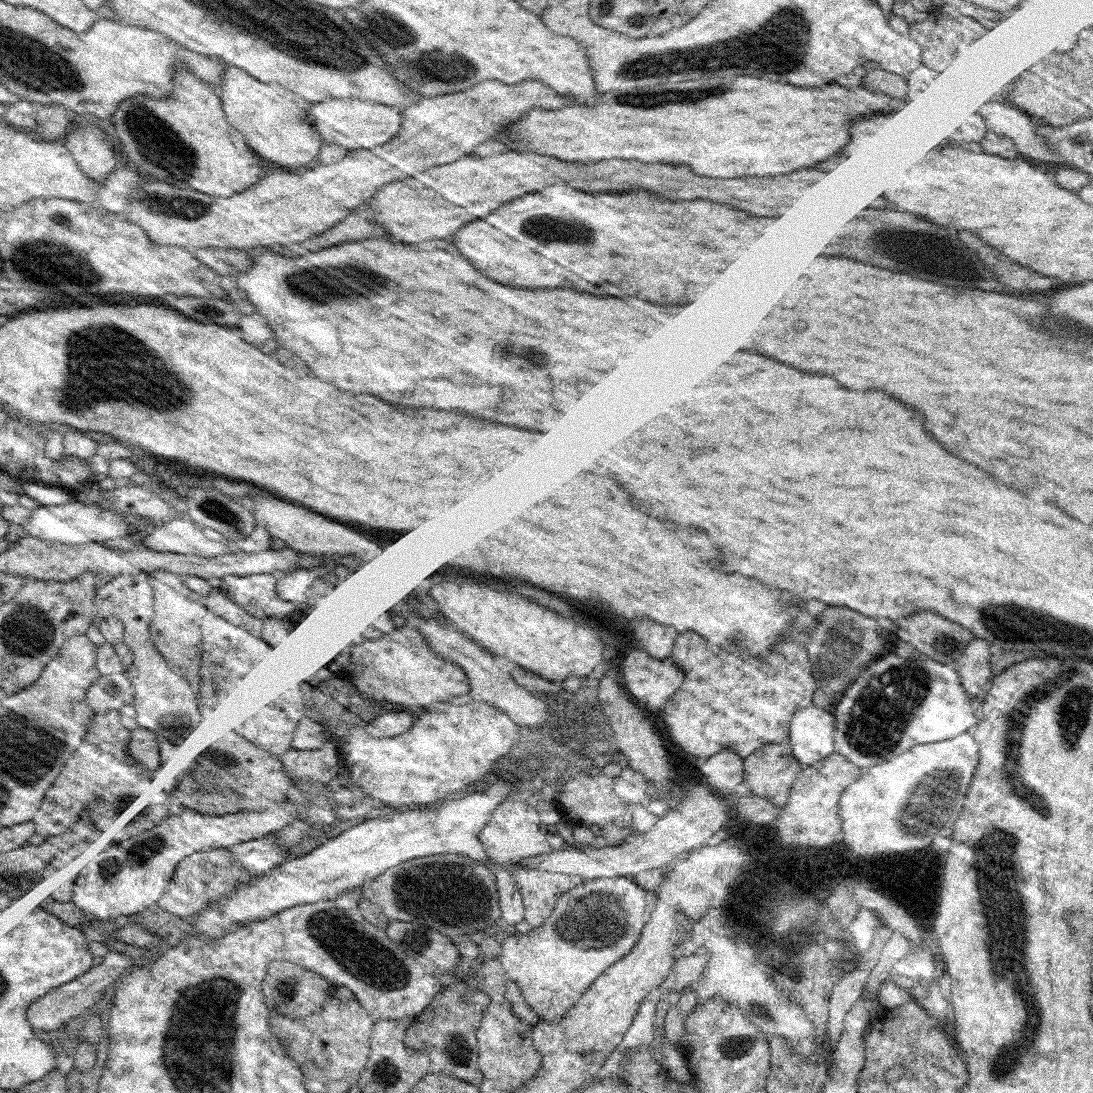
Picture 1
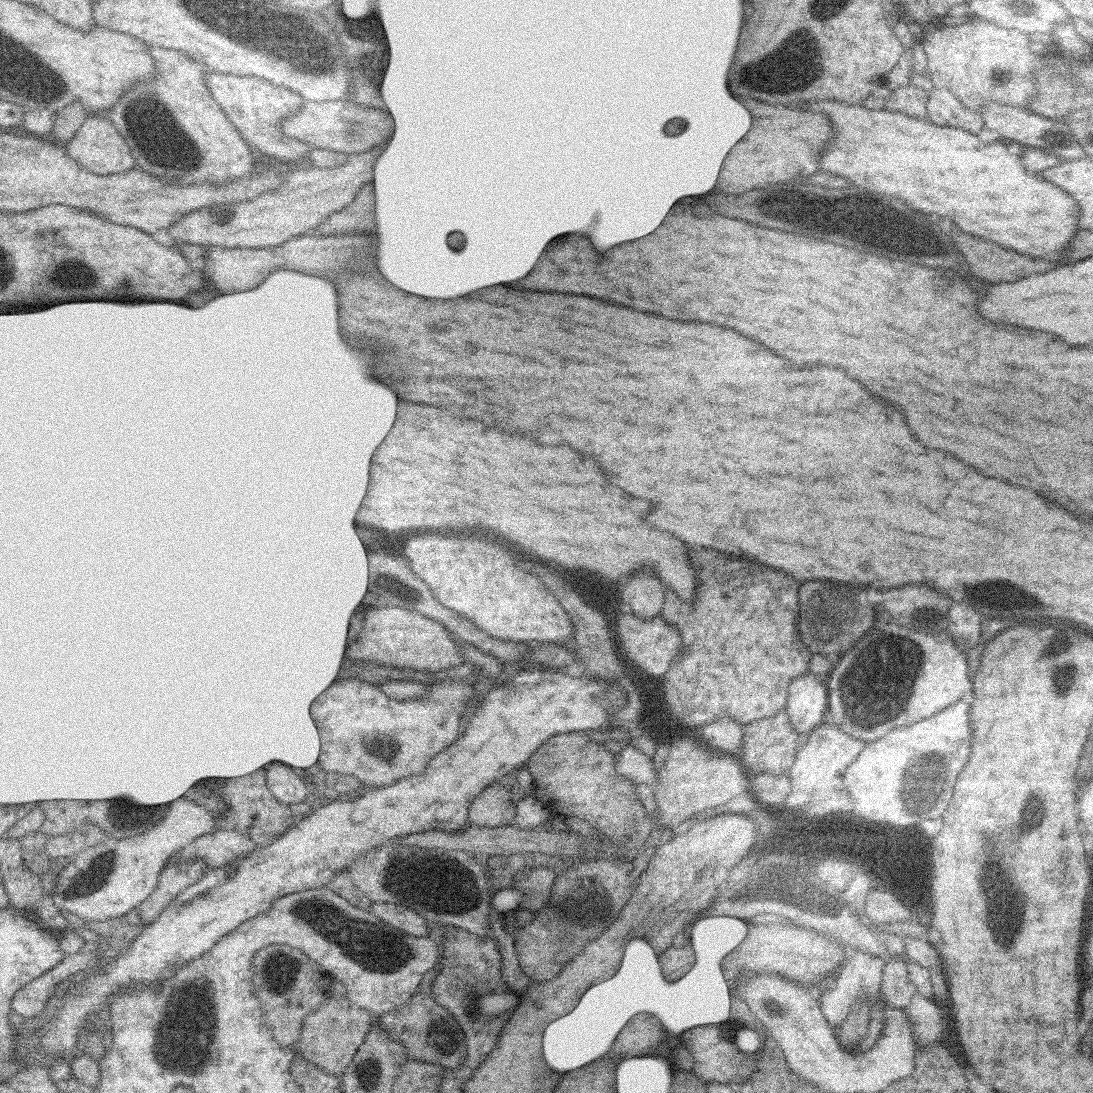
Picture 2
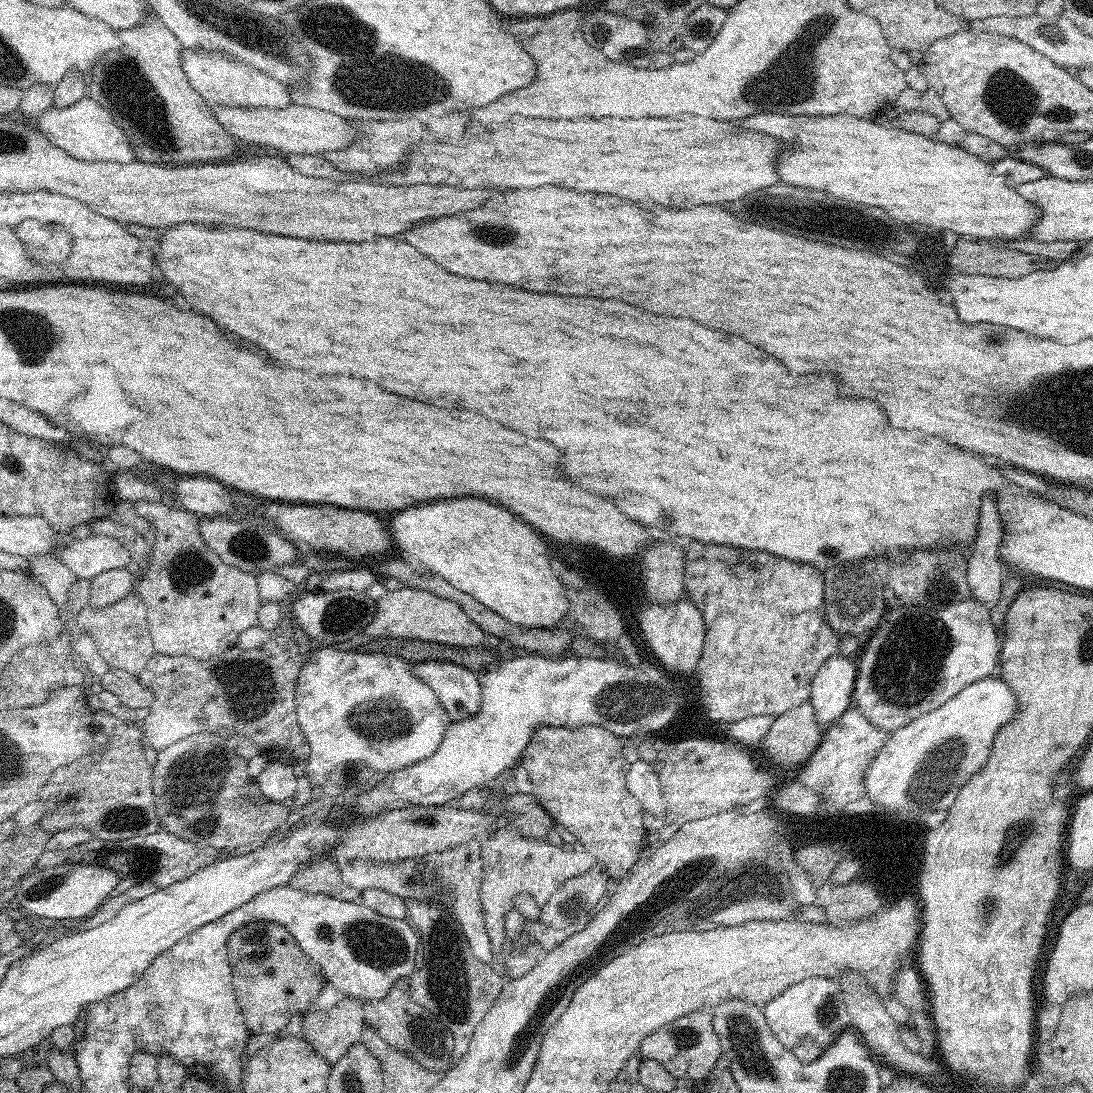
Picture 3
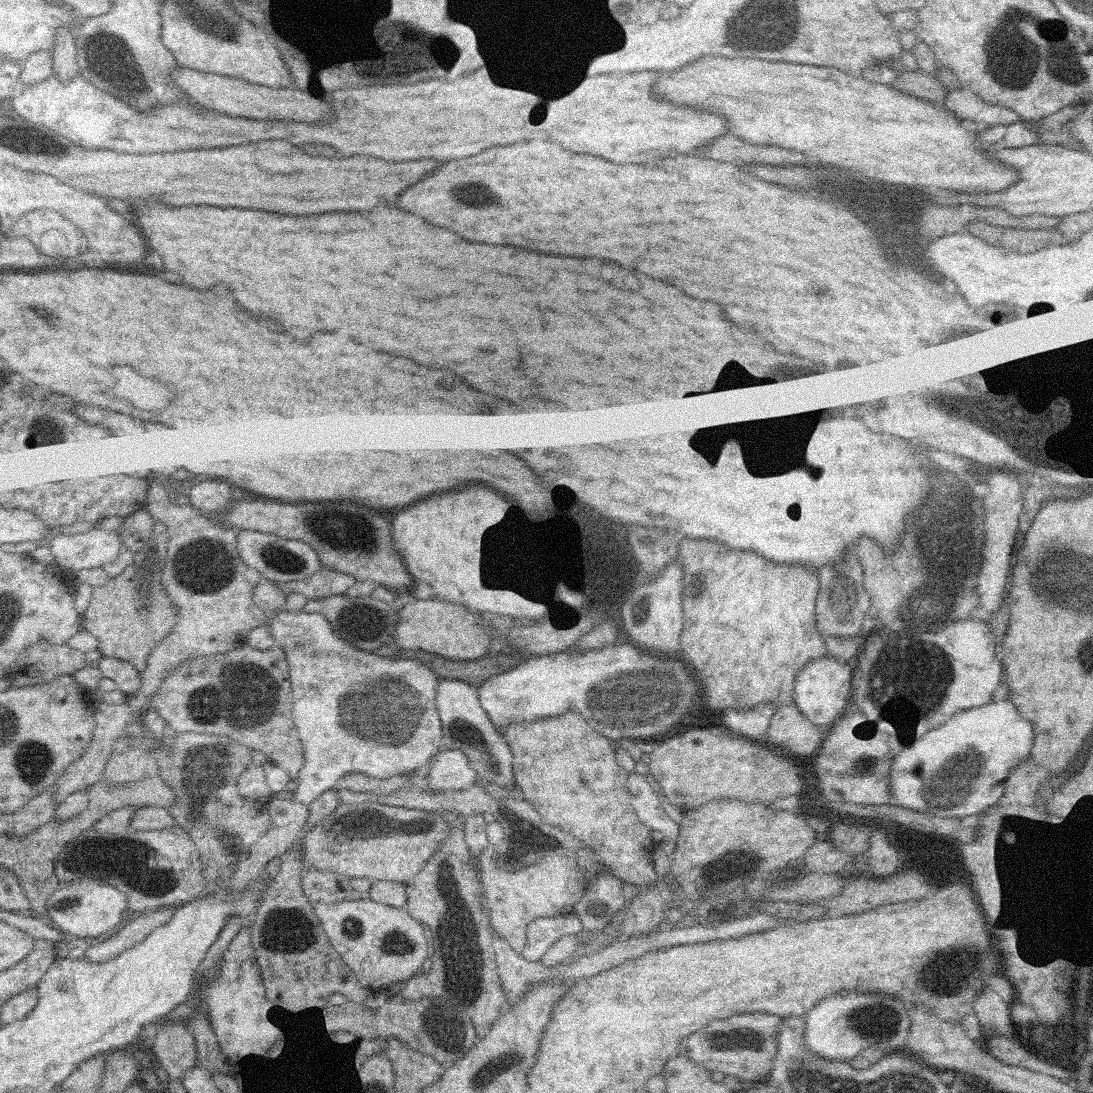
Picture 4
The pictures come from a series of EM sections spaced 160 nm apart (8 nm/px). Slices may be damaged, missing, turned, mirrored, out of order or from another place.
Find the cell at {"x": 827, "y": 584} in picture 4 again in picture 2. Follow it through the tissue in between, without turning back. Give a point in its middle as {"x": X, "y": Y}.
{"x": 833, "y": 618}

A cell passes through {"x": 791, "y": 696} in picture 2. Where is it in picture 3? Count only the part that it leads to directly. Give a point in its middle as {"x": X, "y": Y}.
{"x": 833, "y": 686}

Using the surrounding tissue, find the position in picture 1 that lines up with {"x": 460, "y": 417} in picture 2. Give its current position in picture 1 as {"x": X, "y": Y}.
{"x": 454, "y": 410}

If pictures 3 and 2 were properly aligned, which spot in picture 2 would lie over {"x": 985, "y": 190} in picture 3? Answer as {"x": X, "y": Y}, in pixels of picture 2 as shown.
{"x": 983, "y": 177}

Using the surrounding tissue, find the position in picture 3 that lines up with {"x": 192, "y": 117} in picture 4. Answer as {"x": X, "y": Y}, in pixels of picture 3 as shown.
{"x": 190, "y": 128}

